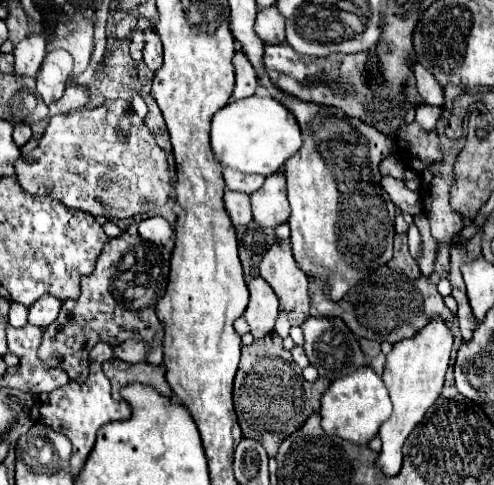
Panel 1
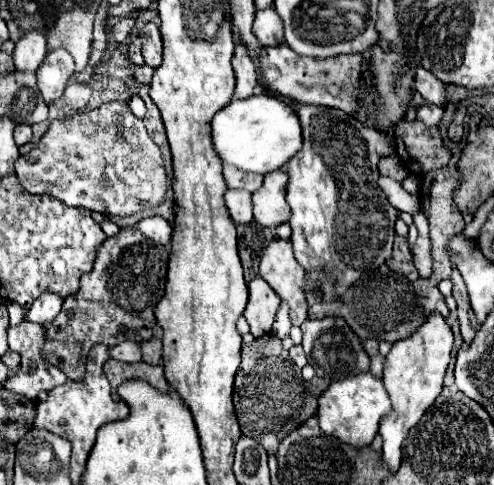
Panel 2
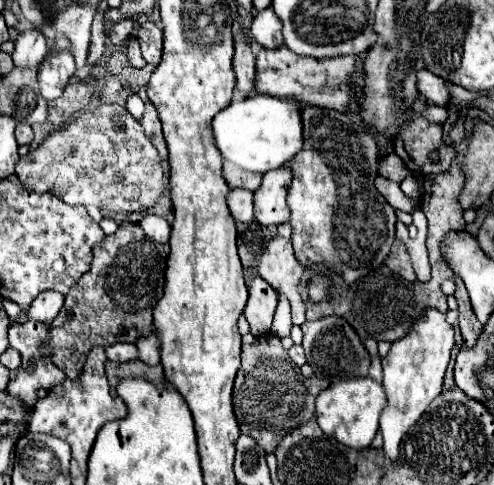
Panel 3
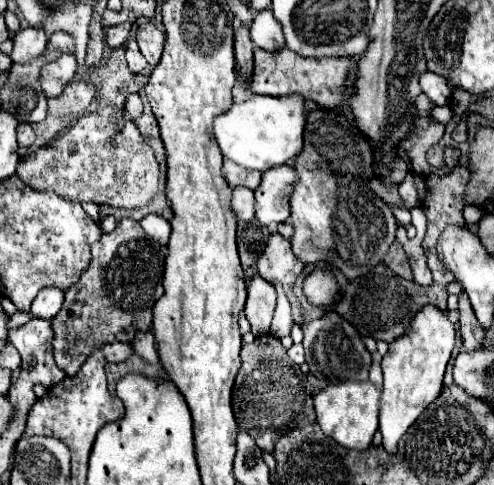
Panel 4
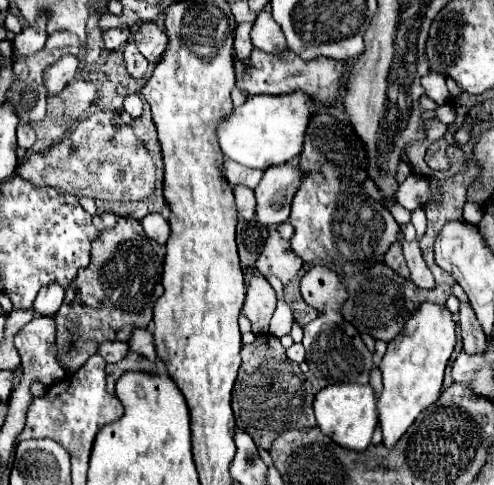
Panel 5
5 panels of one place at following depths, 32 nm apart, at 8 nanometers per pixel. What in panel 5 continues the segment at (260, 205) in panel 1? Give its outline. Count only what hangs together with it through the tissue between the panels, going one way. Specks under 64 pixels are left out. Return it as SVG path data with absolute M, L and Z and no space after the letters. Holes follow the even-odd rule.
M296 162L276 164L264 170L256 192L256 220L262 226L282 224L290 218L292 198L302 182L302 170Z

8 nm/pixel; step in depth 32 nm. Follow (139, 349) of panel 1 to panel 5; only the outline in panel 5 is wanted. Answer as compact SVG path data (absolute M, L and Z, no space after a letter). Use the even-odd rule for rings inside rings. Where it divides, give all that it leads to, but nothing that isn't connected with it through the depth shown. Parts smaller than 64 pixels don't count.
M106 342L106 344L100 344L98 346L98 352L100 356L108 362L108 364L114 364L114 362L120 362L126 352L128 352L128 344L126 342Z

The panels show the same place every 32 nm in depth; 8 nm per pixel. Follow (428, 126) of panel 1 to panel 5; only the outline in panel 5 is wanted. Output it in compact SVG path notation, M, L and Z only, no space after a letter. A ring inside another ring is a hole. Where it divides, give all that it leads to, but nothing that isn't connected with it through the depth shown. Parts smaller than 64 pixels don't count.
M442 104L442 106L438 106L436 116L438 116L440 122L444 122L444 124L452 124L454 118L456 118L456 112L454 112L452 104Z

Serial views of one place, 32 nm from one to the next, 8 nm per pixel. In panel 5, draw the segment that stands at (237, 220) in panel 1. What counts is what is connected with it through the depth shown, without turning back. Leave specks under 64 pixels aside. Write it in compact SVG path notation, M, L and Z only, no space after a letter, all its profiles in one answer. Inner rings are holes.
M234 186L234 196L236 196L236 208L238 214L246 220L254 218L256 210L256 200L254 200L254 190L248 186Z

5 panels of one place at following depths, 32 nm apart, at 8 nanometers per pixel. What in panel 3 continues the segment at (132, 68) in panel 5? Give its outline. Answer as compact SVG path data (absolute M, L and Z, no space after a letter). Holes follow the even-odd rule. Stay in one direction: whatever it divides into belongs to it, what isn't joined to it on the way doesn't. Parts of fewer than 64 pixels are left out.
M130 38L126 56L128 56L128 62L130 62L132 68L144 68L144 66L146 66L146 60L144 60L142 54L140 54L140 44L138 44L136 38Z

